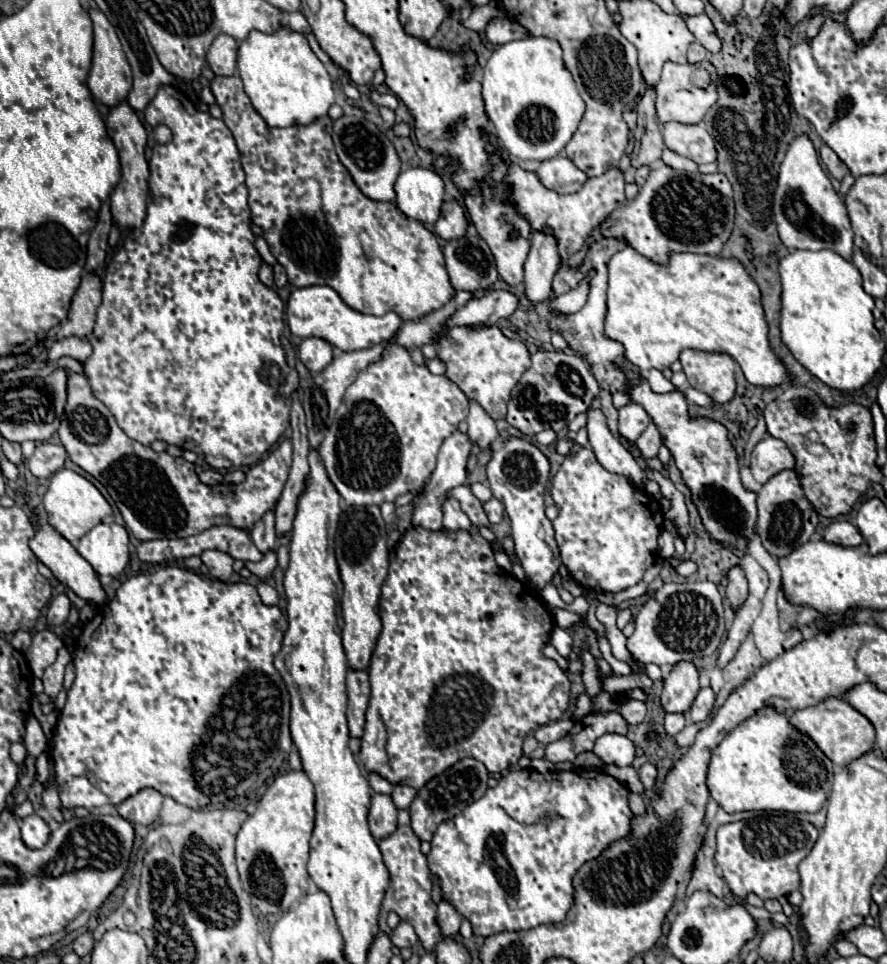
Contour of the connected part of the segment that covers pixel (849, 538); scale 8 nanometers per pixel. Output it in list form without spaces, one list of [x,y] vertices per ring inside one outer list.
[[[832,521],[824,529],[824,541],[832,545],[842,545],[842,547],[858,547],[862,545],[862,535],[848,521]]]

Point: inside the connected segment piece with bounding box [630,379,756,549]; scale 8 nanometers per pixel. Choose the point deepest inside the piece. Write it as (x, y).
(729, 511)

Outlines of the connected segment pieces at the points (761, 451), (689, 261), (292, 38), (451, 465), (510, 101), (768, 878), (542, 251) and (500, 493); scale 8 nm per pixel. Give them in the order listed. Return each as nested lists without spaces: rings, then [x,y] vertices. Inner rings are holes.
[[[766,435],[752,451],[750,471],[758,483],[766,483],[776,473],[794,469],[794,467],[796,467],[796,459],[788,451],[786,443],[772,435]]]
[[[624,247],[608,261],[608,311],[604,321],[604,335],[624,345],[624,357],[640,371],[668,369],[682,349],[718,351],[734,357],[746,379],[758,387],[774,387],[786,381],[786,369],[778,363],[774,351],[768,345],[768,325],[760,305],[760,291],[752,283],[738,259],[724,259],[712,255],[676,253],[668,265],[656,265],[632,247]]]
[[[278,27],[272,33],[252,31],[238,49],[238,75],[254,109],[270,127],[312,123],[334,105],[330,73],[310,49],[308,39],[290,27]]]
[[[454,431],[440,447],[440,453],[438,453],[438,465],[434,469],[434,473],[430,475],[424,491],[414,497],[414,503],[416,503],[416,509],[414,509],[414,515],[412,515],[412,523],[414,525],[420,525],[424,529],[432,529],[432,531],[444,531],[444,525],[442,525],[442,503],[448,495],[450,489],[458,487],[458,485],[464,485],[466,483],[466,461],[472,453],[472,447],[474,443],[470,441],[468,433],[462,433],[462,431]]]
[[[532,35],[518,39],[518,41],[510,41],[494,49],[492,57],[484,65],[482,97],[486,103],[488,119],[494,125],[494,133],[500,145],[514,157],[536,159],[536,161],[556,157],[566,147],[566,143],[572,139],[586,109],[576,89],[576,83],[572,79],[572,73],[562,61],[560,43],[548,37],[532,37]]]
[[[760,813],[756,819],[750,819],[750,821],[728,823],[728,825],[722,825],[716,835],[716,865],[722,869],[724,881],[728,883],[728,887],[736,899],[746,899],[748,893],[754,893],[764,901],[778,899],[800,887],[798,863],[814,847],[818,833],[820,831],[812,823],[796,819],[794,813],[780,813],[780,815],[778,813]]]
[[[546,231],[532,233],[532,249],[524,265],[524,285],[526,297],[532,303],[542,303],[550,297],[552,279],[560,265],[558,239]]]
[[[512,435],[500,447],[496,447],[496,451],[492,451],[486,473],[494,497],[504,503],[510,517],[514,551],[522,563],[522,569],[526,571],[530,583],[542,589],[552,581],[560,565],[552,523],[544,515],[544,491],[550,479],[550,461],[530,439]]]

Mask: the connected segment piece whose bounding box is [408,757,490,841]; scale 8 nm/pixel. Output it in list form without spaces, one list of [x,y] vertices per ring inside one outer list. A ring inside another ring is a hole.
[[[466,757],[466,759],[462,759],[460,763],[452,765],[448,771],[444,771],[444,773],[440,773],[438,777],[430,779],[430,781],[418,791],[418,797],[414,799],[412,807],[408,809],[408,811],[410,811],[410,817],[412,817],[410,827],[414,829],[414,833],[416,833],[422,841],[430,841],[432,835],[434,835],[434,831],[436,831],[436,827],[438,827],[442,821],[446,821],[446,819],[454,817],[454,815],[458,815],[460,811],[464,811],[464,807],[468,807],[470,803],[478,801],[478,799],[486,793],[486,789],[488,789],[488,785],[486,785],[486,783],[488,783],[488,777],[490,777],[490,775],[488,775],[488,769],[484,767],[484,763],[476,761],[474,757]]]

